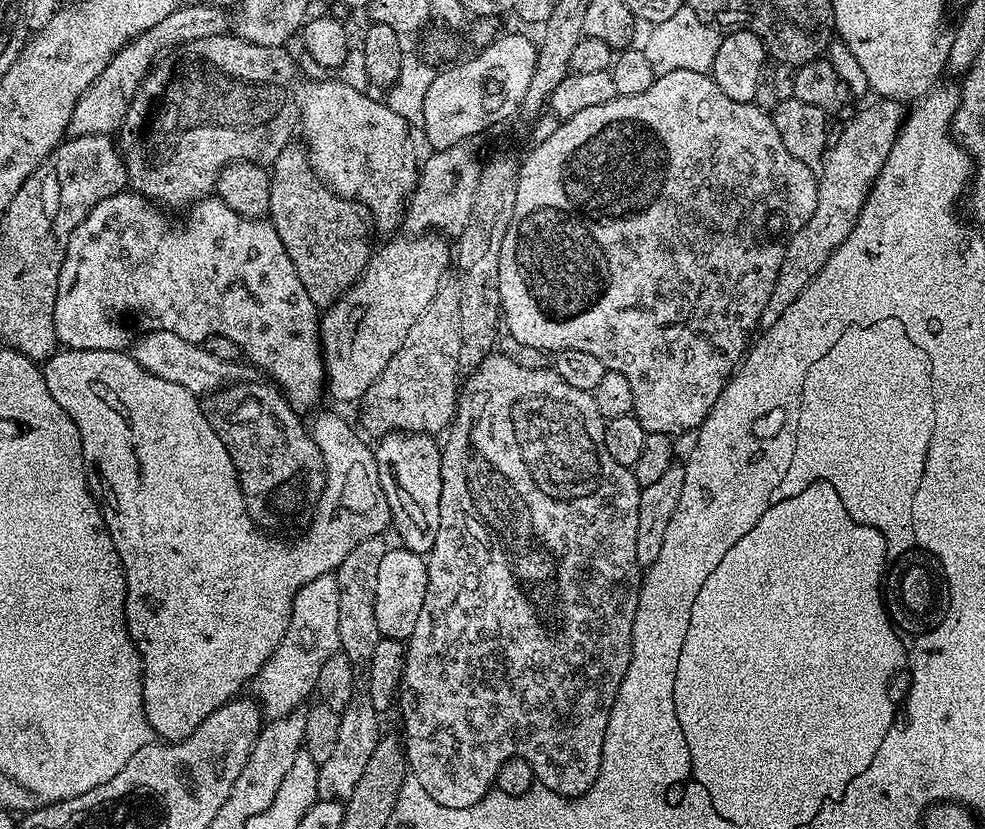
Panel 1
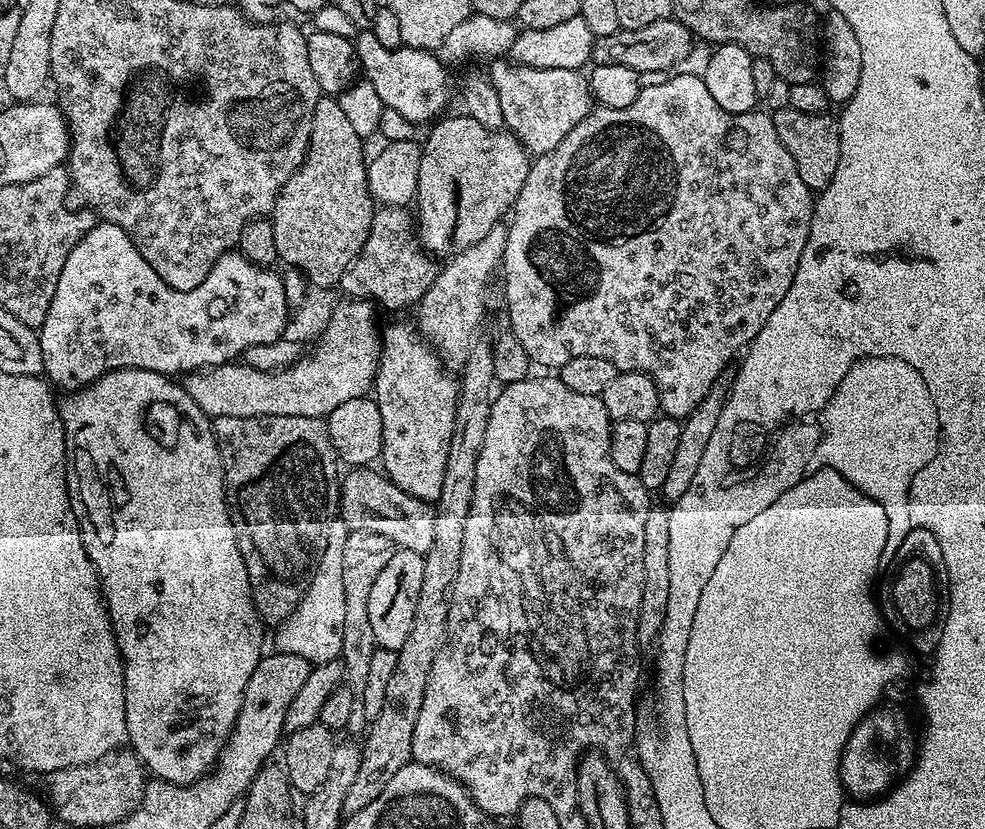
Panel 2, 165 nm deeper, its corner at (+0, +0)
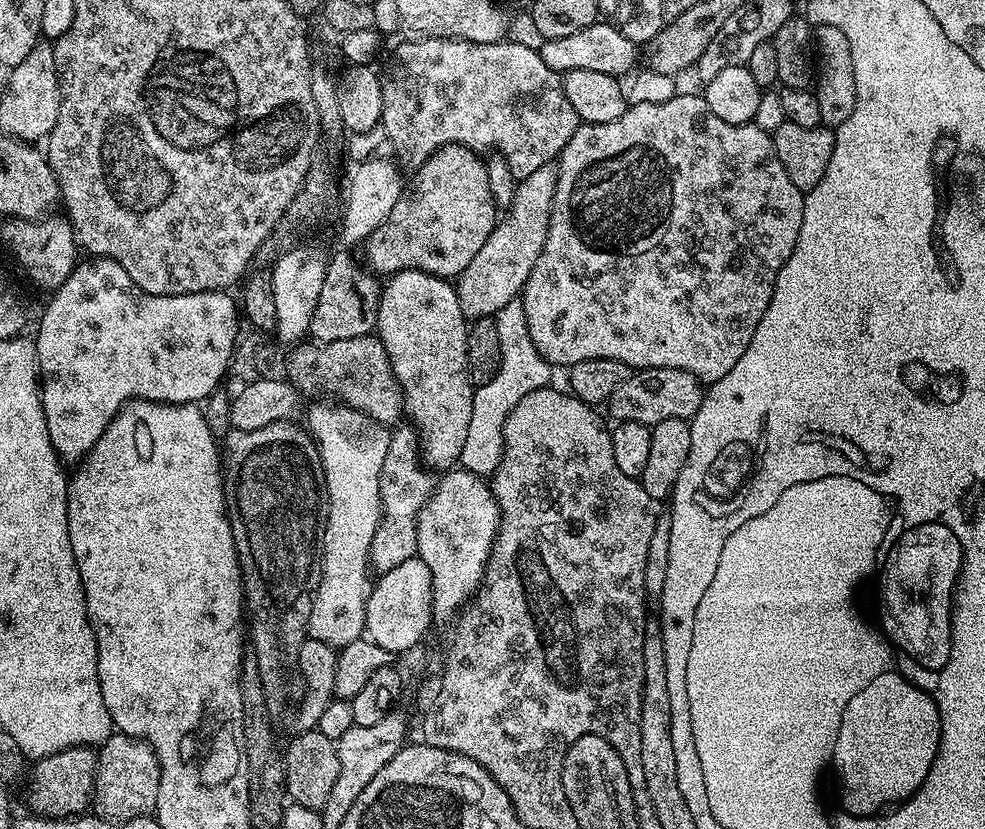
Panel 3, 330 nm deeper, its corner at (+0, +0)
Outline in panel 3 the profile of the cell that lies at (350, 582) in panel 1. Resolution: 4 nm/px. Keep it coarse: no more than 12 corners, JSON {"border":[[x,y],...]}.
{"border":[[411,423],[388,432],[371,571],[417,555],[434,491]]}

